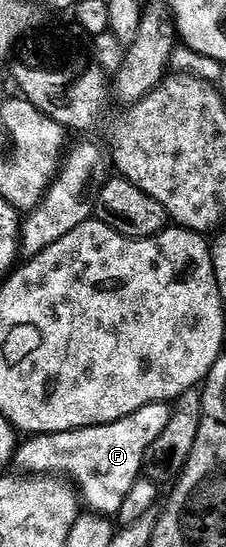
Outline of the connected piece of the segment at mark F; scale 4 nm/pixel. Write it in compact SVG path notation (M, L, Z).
M153 403L111 423L64 433L35 435L17 448L16 467L18 465L20 470L27 471L25 474L30 477L67 475L74 479L73 486L81 502L85 506L87 503L91 512L103 517L117 516L118 510L124 505L124 497L128 497L132 485L143 474L146 450L152 441L156 441L156 437L160 437L164 425L168 425L171 410L170 403Z

